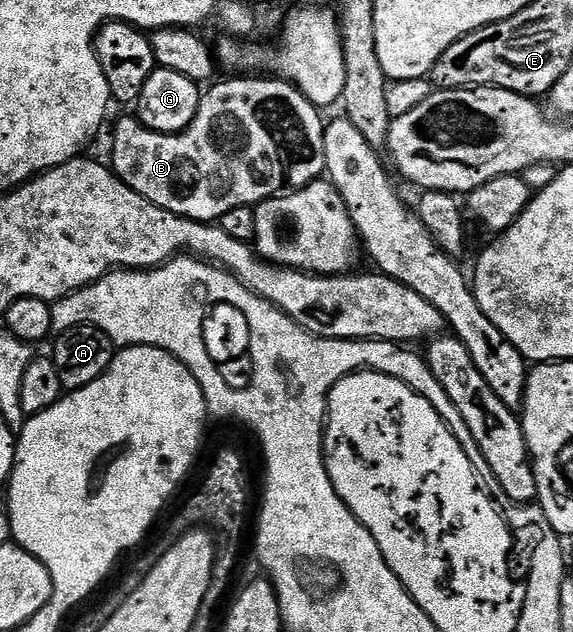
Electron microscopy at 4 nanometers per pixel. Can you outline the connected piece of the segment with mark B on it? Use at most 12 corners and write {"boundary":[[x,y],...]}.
{"boundary":[[230,76],[192,124],[115,124],[112,169],[214,224],[325,175],[292,83]]}

